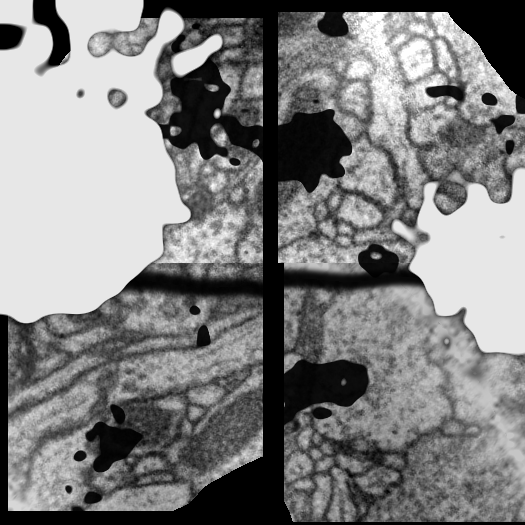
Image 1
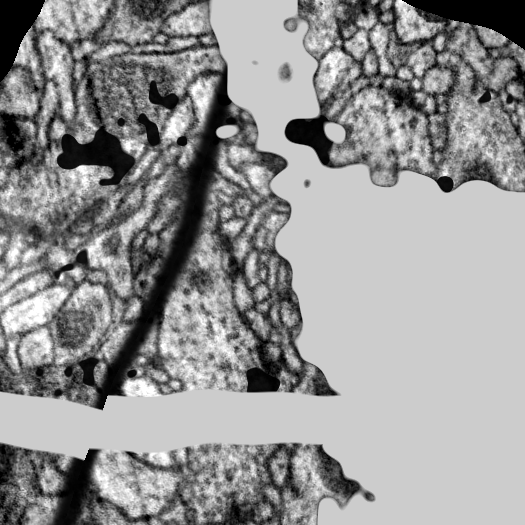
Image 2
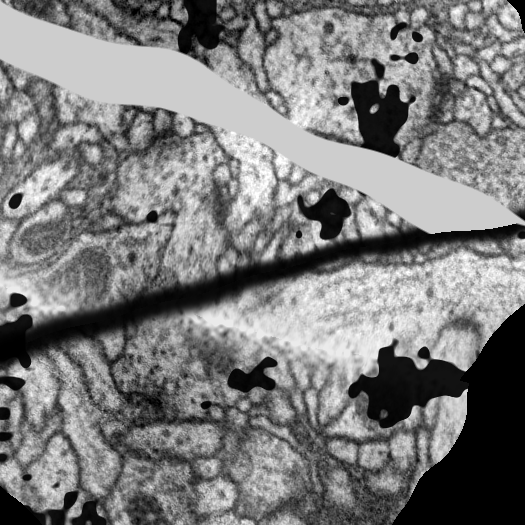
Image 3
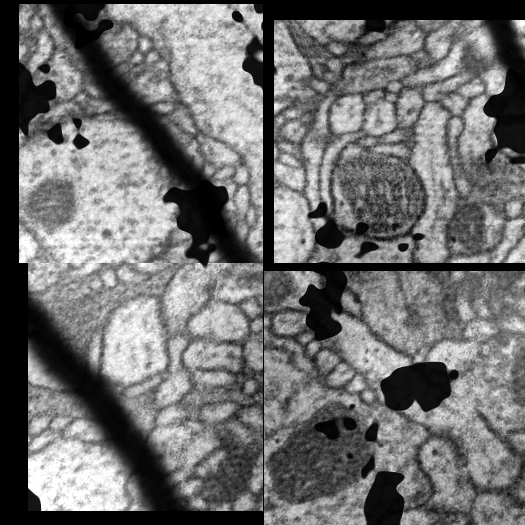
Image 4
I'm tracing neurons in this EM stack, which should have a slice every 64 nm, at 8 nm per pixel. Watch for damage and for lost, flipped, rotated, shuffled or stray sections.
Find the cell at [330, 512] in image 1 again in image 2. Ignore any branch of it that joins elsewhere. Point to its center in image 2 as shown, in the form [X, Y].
[504, 69]

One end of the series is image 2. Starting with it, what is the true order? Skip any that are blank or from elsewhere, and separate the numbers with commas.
2, 1, 3, 4

